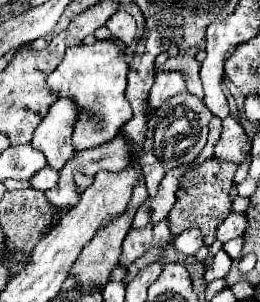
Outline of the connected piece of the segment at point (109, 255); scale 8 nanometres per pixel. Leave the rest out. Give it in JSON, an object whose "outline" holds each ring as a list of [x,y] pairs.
{"outline":[[[144,179],[138,181],[138,185],[134,187],[134,193],[130,197],[130,205],[126,207],[126,211],[122,215],[118,215],[114,221],[108,221],[108,225],[104,225],[96,237],[82,249],[82,253],[78,255],[76,263],[72,265],[72,271],[70,275],[76,277],[76,283],[82,283],[82,285],[106,285],[108,283],[108,277],[110,277],[110,271],[118,265],[118,257],[120,257],[120,251],[122,251],[122,241],[126,237],[126,233],[130,231],[132,227],[132,219],[136,215],[136,209],[140,207],[140,203],[144,203],[148,199],[148,189],[146,189],[146,183]]]}

